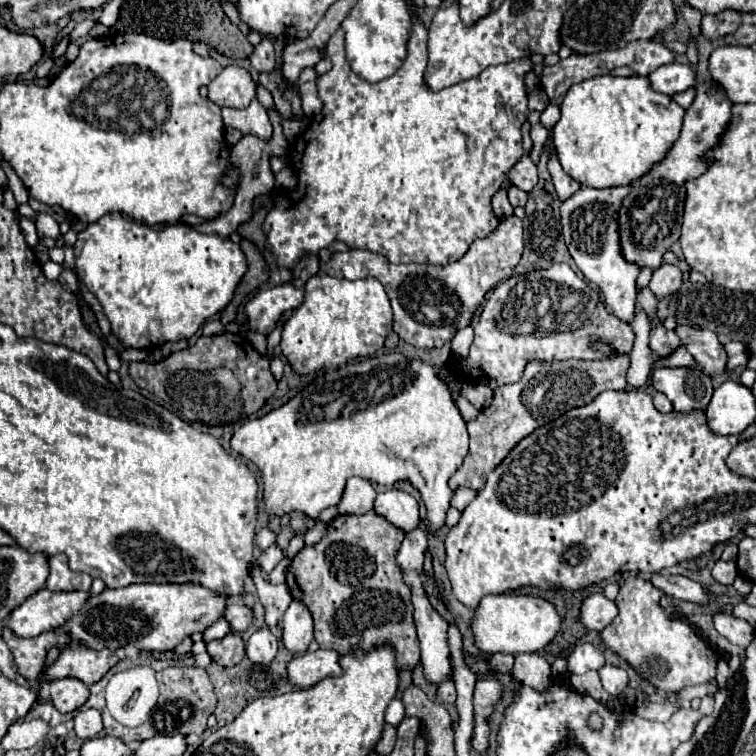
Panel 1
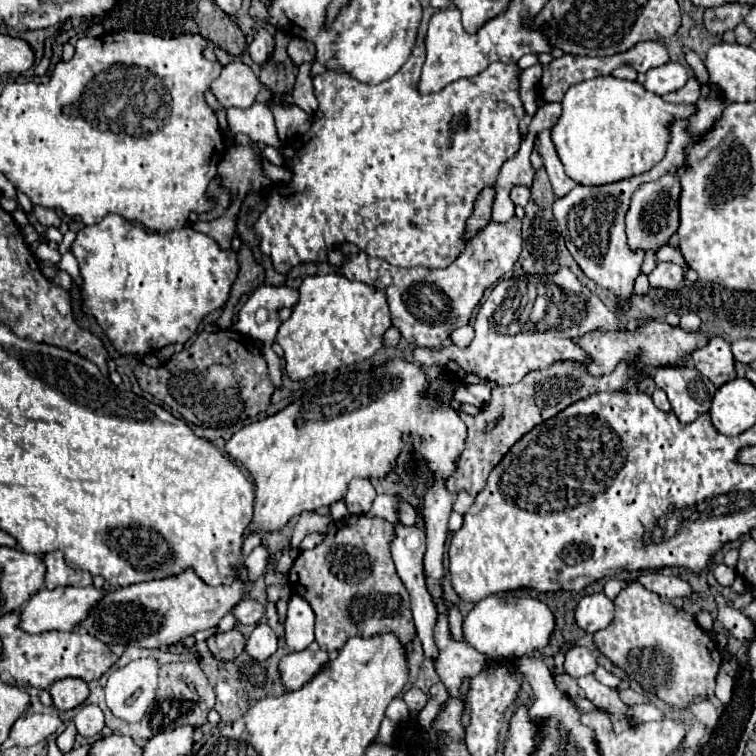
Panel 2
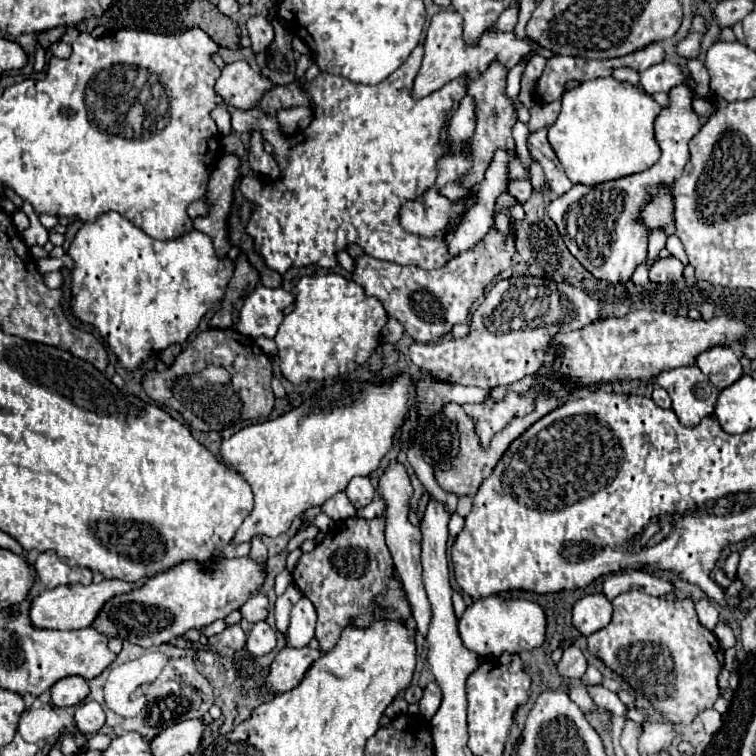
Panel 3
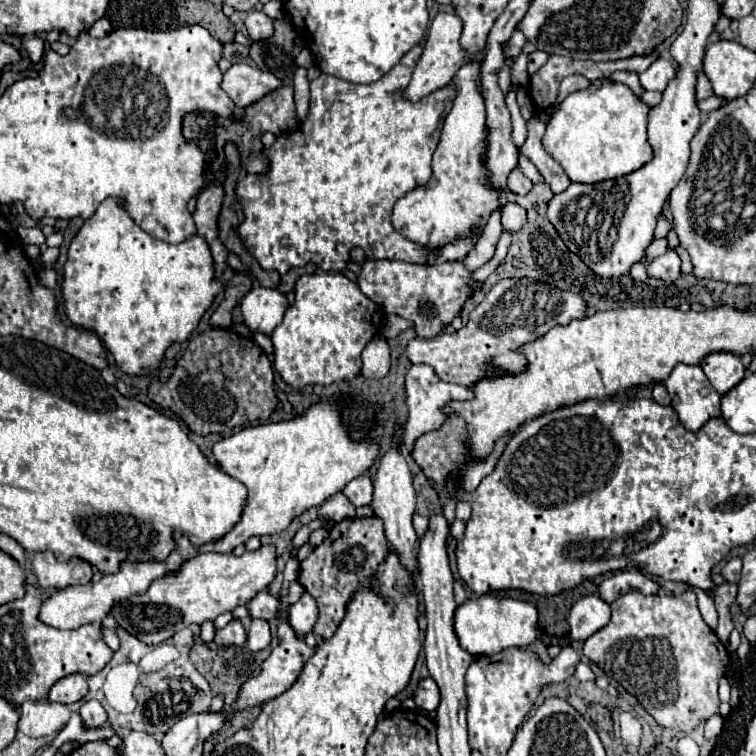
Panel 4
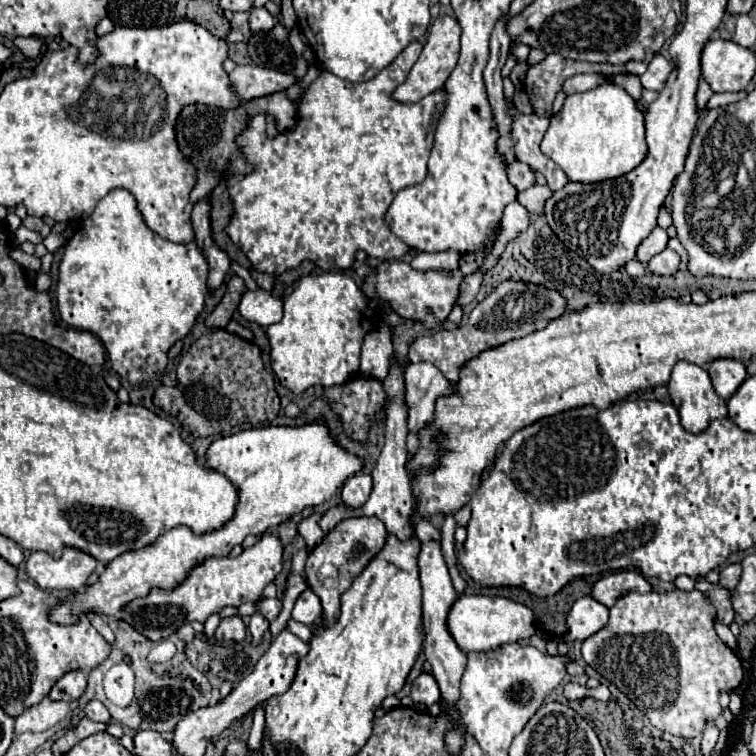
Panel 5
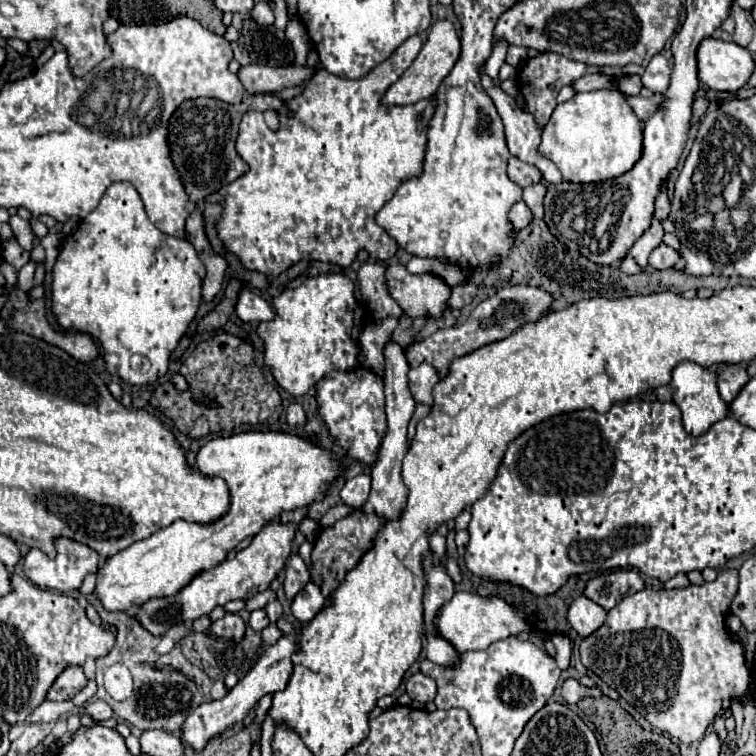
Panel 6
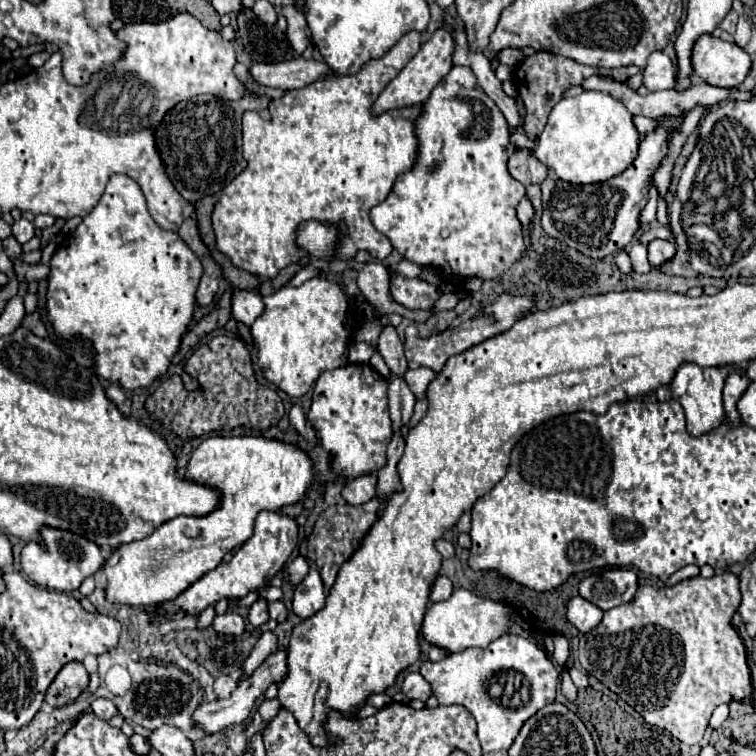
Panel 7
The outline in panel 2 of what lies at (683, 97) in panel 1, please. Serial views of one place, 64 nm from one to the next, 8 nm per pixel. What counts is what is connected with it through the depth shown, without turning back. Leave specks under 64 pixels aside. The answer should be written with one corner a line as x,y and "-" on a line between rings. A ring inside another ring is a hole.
690,76
690,80
682,90
662,96
664,102
674,102
674,104
694,104
698,98
700,98
700,84
694,76

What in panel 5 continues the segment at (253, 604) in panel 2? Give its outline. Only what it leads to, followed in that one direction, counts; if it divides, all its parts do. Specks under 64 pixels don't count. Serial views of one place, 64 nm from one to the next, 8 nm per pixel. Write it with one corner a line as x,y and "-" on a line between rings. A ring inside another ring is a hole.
262,598
260,600
260,606
258,606
258,612
266,618
266,620
276,620
276,616
280,614
282,610
282,600
278,598

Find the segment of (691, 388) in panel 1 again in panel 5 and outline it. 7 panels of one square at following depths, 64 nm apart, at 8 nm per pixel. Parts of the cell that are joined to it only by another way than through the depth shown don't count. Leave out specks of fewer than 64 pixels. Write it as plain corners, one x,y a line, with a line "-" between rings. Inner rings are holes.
680,360
674,370
672,370
672,376
670,376
670,382
668,382
668,390
670,390
670,398
672,398
672,404
678,408
680,412
680,418
682,418
682,426
696,434
696,432
702,432
704,428
708,428
708,424
716,418
724,418
728,414
728,408
726,408
726,402
716,394
716,390
712,388
712,382
710,382
710,376
708,372
702,368
702,366
696,366
696,364
690,364
690,362
684,362

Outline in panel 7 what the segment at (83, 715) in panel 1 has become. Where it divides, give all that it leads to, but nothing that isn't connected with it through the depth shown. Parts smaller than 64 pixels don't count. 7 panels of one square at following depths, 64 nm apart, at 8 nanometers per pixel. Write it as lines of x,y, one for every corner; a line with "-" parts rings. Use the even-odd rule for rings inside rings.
96,698
90,708
92,708
94,714
96,714
98,718
102,718
102,720
110,720
112,716
118,714
118,708
116,708
116,704
114,704
110,698

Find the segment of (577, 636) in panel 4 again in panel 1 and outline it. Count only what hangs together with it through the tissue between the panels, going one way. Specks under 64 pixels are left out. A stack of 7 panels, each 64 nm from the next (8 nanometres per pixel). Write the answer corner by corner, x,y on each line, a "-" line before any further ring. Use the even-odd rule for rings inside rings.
592,594
588,596
580,606
580,622
588,630
604,630
618,614
618,608
612,600
608,600
604,594

